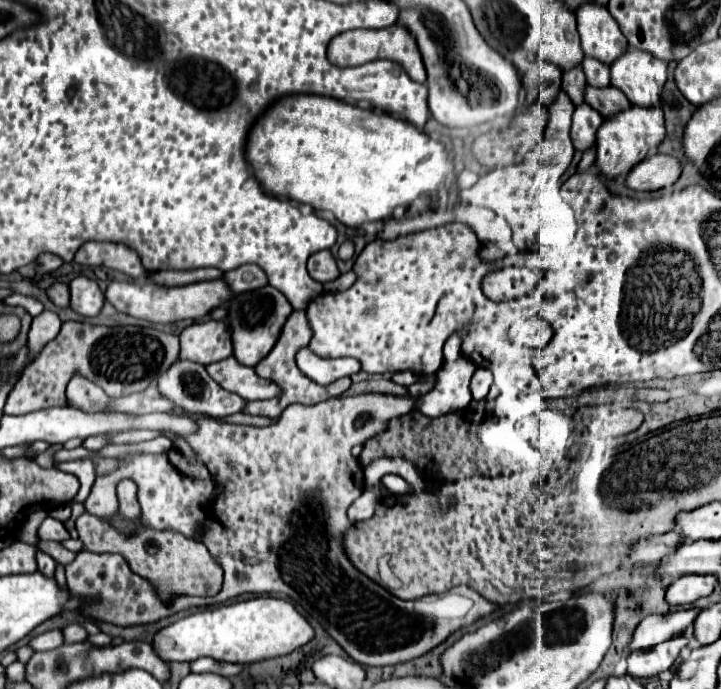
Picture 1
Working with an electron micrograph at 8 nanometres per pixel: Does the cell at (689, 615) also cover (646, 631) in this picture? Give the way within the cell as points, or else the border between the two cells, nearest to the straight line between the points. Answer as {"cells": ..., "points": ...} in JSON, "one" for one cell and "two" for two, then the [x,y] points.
{"cells":"one","points":[[668,628]]}

